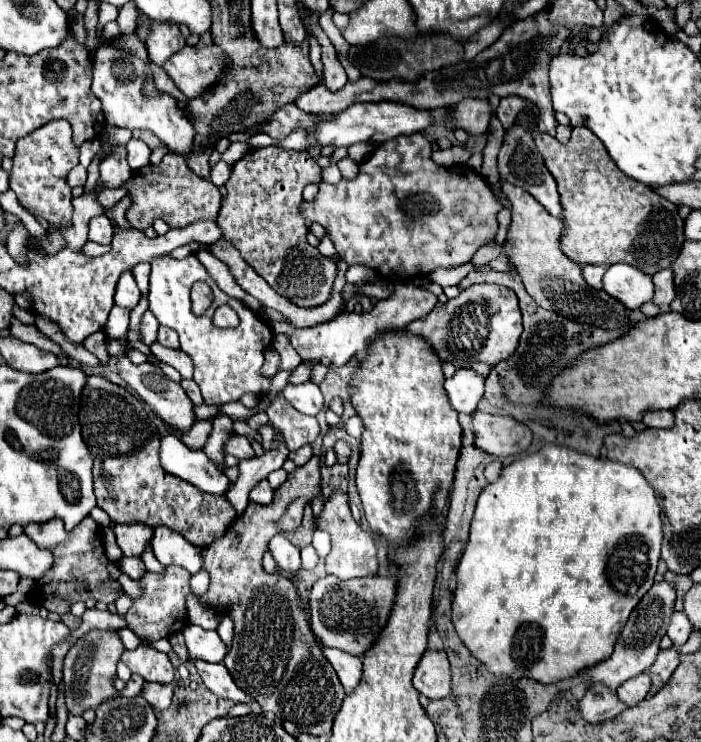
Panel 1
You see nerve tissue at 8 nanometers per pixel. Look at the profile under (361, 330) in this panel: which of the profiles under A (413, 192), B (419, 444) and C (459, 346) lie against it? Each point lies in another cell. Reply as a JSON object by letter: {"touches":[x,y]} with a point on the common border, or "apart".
{"A":{"touches":[403,282]},"B":{"touches":[378,335]},"C":{"touches":[420,318]}}

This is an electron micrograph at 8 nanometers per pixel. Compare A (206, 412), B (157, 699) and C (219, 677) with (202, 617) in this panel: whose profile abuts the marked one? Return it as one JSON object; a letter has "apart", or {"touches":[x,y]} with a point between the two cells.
{"A":"apart","B":"apart","C":"apart"}

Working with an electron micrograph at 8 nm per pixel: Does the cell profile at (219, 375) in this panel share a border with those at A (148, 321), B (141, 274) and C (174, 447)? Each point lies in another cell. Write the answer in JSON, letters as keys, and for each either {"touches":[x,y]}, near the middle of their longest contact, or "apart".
{"A":{"touches":[154,316]},"B":{"touches":[148,279]},"C":"apart"}

